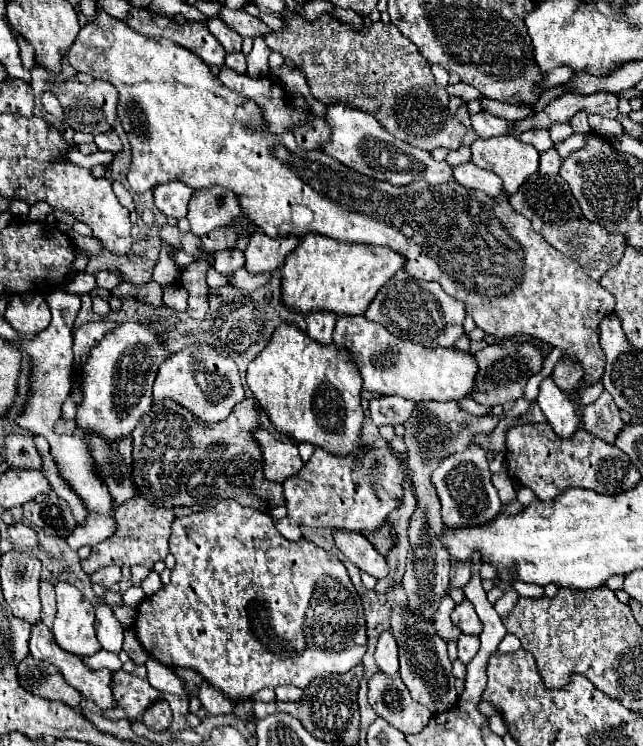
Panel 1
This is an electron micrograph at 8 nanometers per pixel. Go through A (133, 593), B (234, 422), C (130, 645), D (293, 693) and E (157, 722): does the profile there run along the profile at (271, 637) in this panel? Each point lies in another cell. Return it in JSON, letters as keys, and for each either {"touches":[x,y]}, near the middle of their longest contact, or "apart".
{"A":{"touches":[140,601]},"B":{"touches":[224,499]},"C":{"touches":[139,642]},"D":{"touches":[288,684]},"E":"apart"}

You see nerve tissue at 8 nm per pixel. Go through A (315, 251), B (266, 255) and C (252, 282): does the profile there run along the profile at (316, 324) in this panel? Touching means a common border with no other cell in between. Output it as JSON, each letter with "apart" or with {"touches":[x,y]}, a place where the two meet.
{"A":{"touches":[323,311]},"B":"apart","C":"apart"}

